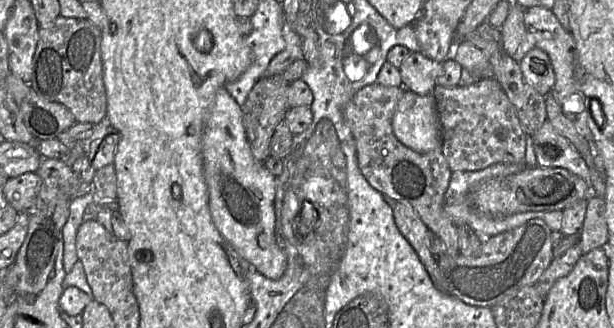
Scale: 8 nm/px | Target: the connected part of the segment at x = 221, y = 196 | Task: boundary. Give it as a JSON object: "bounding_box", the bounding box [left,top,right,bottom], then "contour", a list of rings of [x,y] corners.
{"bounding_box":[202,87,287,279],"contour":[[[226,87],[220,88],[208,112],[202,137],[203,173],[208,187],[209,209],[219,232],[252,269],[269,279],[282,277],[287,258],[275,236],[276,178],[253,156],[247,140],[242,110]]]}

